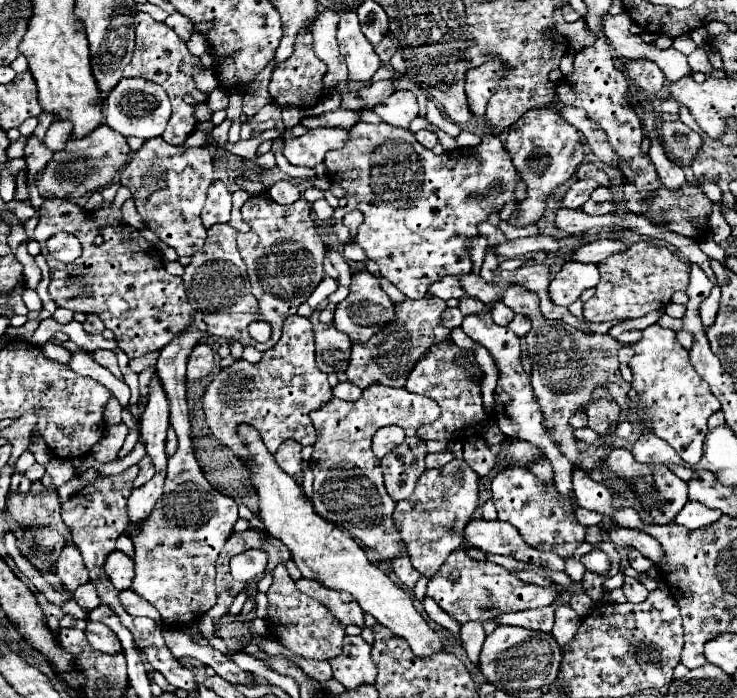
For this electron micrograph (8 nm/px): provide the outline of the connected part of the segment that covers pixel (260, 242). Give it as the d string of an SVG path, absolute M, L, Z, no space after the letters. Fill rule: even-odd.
M267 194L251 196L241 208L243 220L251 226L247 234L237 236L237 248L241 258L247 264L247 274L251 280L251 292L259 300L257 314L207 314L203 322L207 324L207 332L211 336L231 338L241 342L243 346L255 346L265 352L273 348L281 336L281 324L287 318L287 302L297 296L307 296L315 290L315 286L323 278L323 256L325 244L323 238L315 230L315 222L311 220L311 204L305 200L297 200L291 206L277 204ZM251 320L265 320L273 326L273 336L265 342L253 342L247 332Z

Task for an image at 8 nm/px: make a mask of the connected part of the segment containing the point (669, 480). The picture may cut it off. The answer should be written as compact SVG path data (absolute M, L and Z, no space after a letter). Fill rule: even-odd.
M653 466L655 484L660 492L659 504L651 510L655 523L665 525L671 523L679 510L687 504L687 482L675 476L669 468Z

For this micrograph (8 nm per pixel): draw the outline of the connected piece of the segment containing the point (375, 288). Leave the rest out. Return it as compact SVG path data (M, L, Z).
M367 270L355 272L351 278L349 296L337 304L333 326L345 332L353 342L367 342L371 336L383 330L391 320L395 320L395 304L389 300L389 296L379 286L379 278L369 274Z

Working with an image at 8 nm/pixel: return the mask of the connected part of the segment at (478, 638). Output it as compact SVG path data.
M467 622L461 626L461 640L463 640L463 648L469 656L469 660L473 664L477 664L479 660L479 652L481 652L481 646L485 642L485 630L481 624L477 622Z

